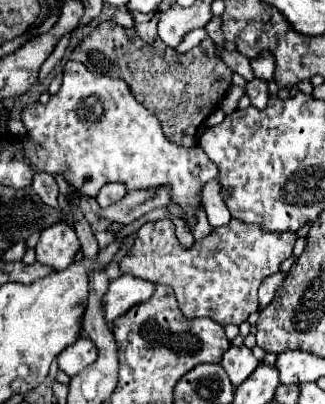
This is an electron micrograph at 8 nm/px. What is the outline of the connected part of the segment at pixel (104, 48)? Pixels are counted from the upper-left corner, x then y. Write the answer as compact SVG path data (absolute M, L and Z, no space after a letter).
M115 22L99 24L75 46L69 58L89 66L95 74L125 80L137 102L153 112L163 124L163 134L179 146L197 146L199 126L225 98L233 76L233 70L217 56L211 38L205 38L199 46L181 54L161 40L149 46L137 38L133 28L123 28Z

